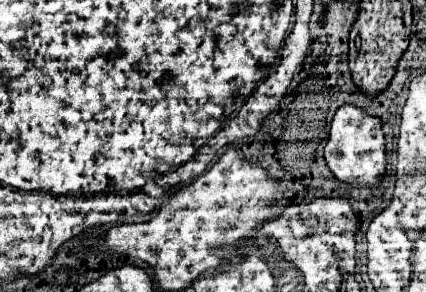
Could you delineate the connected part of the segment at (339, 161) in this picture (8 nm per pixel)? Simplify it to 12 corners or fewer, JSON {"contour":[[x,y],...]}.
{"contour":[[339,106],[325,162],[343,182],[385,172],[381,118]]}

